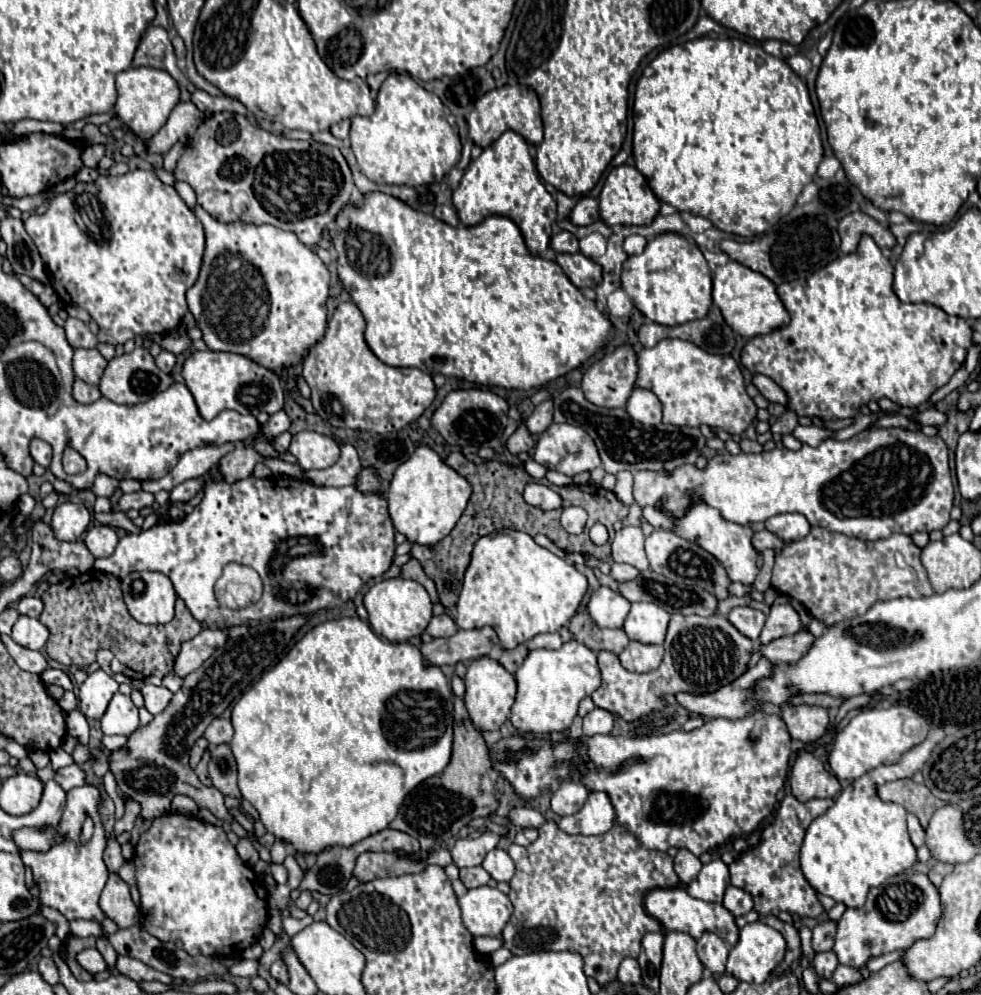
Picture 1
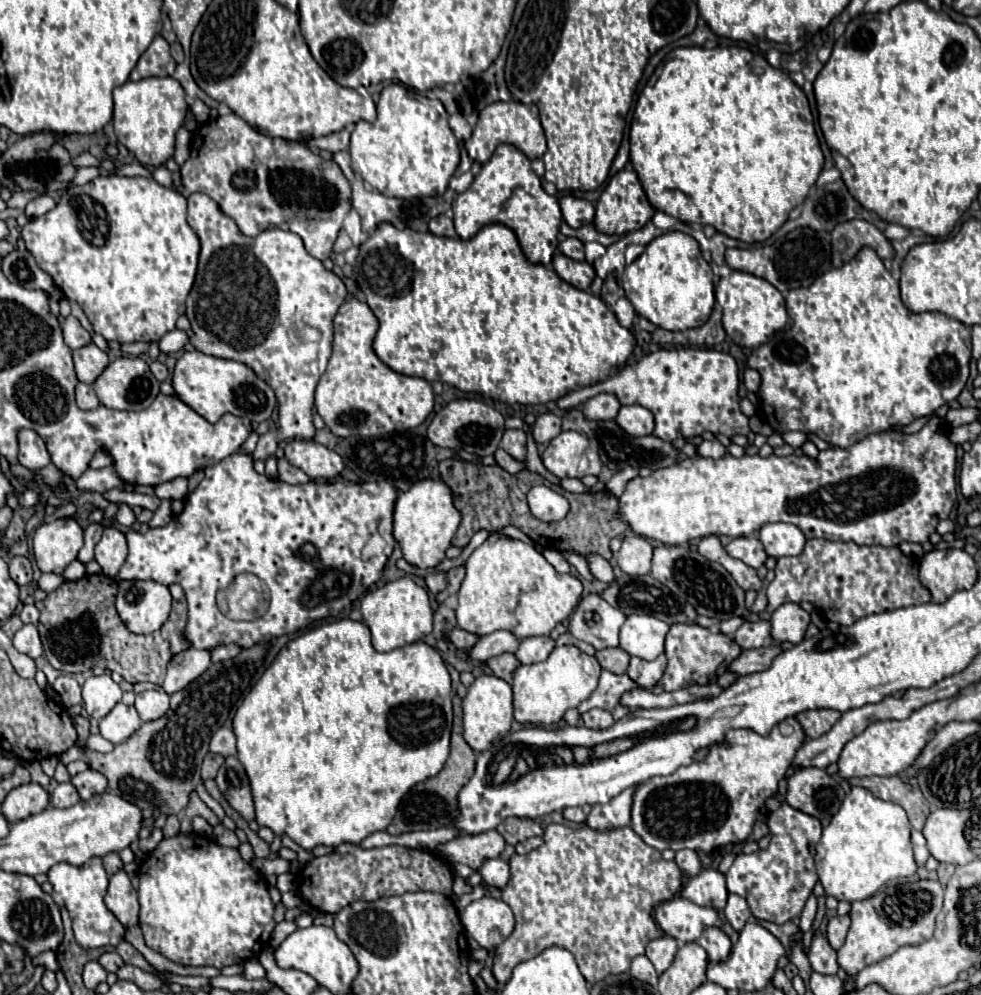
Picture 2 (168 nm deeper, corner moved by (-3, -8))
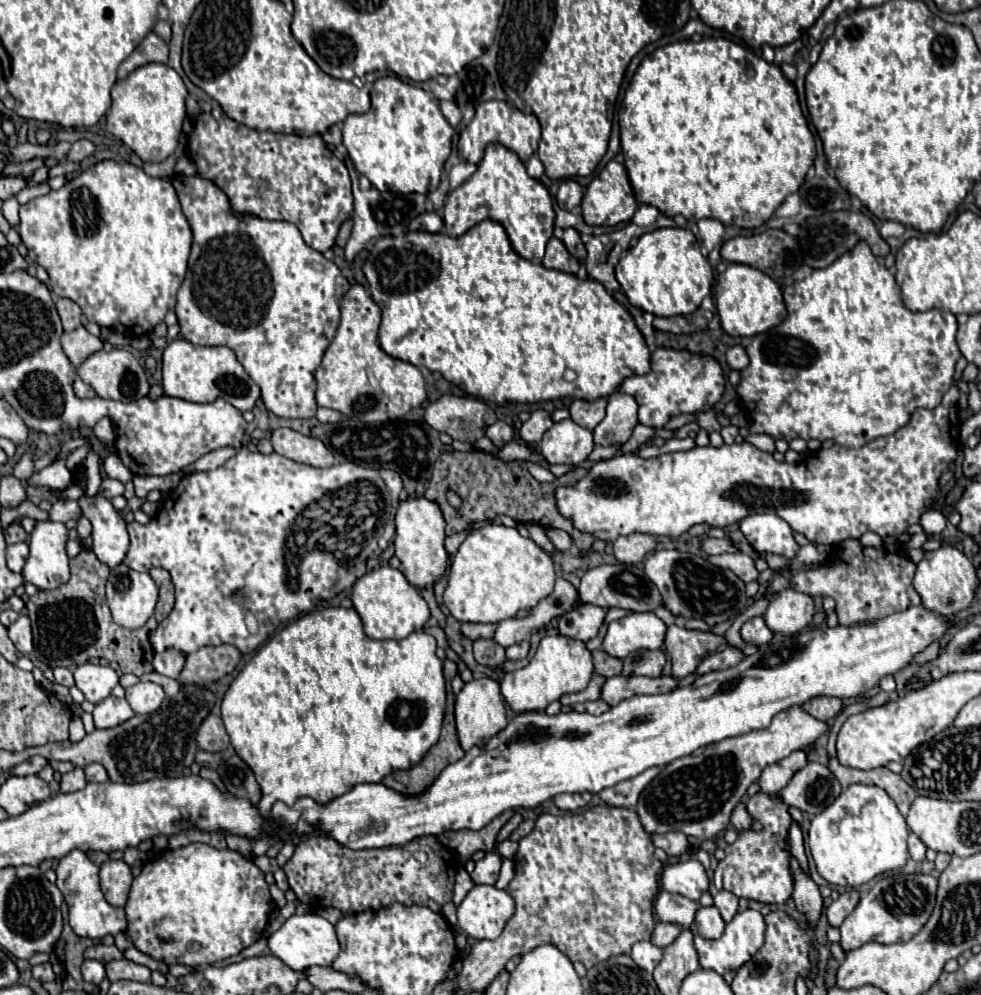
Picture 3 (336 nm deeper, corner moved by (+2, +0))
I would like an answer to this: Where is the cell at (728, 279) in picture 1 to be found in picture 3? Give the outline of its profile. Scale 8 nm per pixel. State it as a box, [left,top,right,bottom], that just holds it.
[715,264,787,338]

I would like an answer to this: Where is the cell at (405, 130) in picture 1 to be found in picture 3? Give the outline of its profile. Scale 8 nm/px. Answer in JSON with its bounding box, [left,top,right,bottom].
[343,76,453,194]

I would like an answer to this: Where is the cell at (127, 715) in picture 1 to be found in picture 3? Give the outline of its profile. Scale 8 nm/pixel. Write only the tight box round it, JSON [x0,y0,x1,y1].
[93,696,135,728]

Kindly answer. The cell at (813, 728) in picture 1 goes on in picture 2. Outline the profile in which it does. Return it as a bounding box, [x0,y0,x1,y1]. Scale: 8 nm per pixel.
[798,710,840,738]

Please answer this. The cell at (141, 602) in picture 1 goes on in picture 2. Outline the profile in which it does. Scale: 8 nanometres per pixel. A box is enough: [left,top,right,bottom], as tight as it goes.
[116,580,172,634]

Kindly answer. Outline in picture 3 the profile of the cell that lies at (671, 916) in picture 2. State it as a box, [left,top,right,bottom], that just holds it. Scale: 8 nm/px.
[655,890,701,928]

